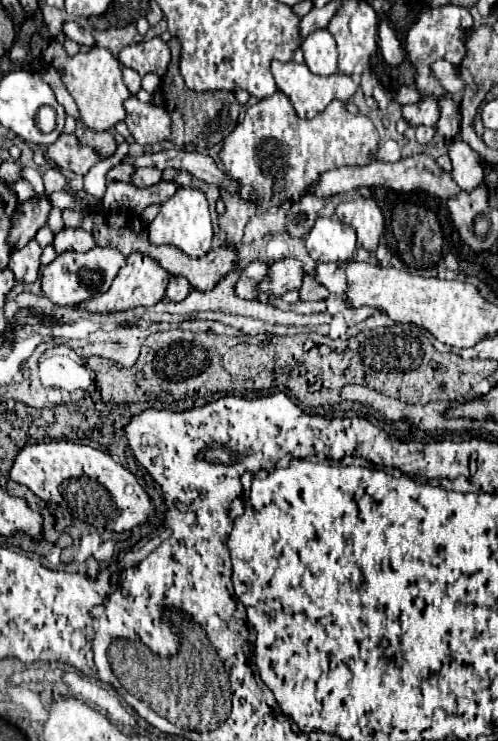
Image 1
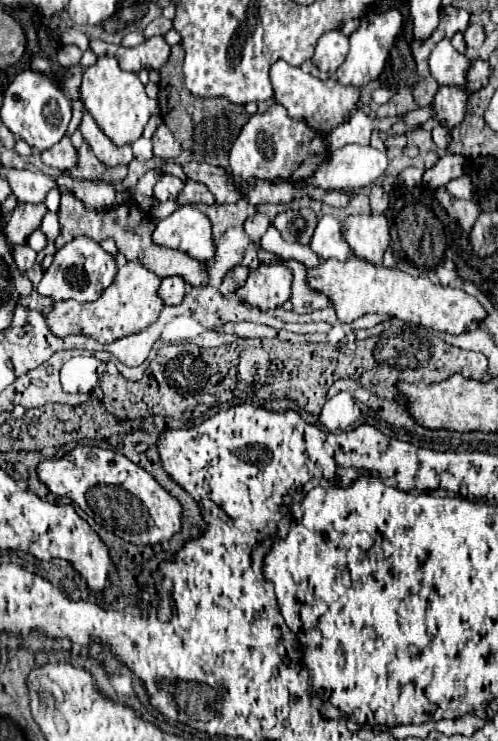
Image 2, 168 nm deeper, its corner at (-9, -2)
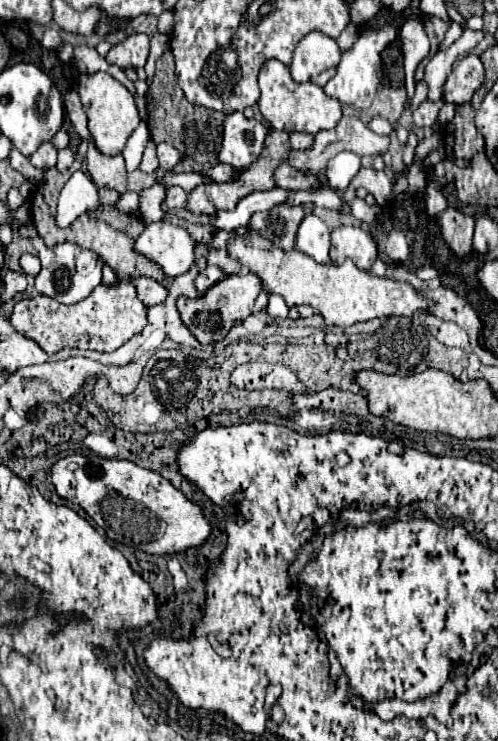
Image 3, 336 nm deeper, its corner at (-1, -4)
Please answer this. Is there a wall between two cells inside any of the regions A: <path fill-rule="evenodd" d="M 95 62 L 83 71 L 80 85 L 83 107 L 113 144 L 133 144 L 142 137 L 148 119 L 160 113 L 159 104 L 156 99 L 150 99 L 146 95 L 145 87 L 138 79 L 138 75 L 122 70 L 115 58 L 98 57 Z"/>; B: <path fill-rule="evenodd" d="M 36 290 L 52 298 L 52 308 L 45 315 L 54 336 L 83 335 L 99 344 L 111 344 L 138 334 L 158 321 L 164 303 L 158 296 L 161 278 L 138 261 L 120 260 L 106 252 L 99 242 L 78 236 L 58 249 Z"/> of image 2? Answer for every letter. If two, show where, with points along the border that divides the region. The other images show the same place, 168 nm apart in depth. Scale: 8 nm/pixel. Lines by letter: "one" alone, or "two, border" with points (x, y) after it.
A: one
B: two, border (118, 261), (116, 274), (112, 282), (97, 298), (89, 302), (70, 298), (54, 301)

